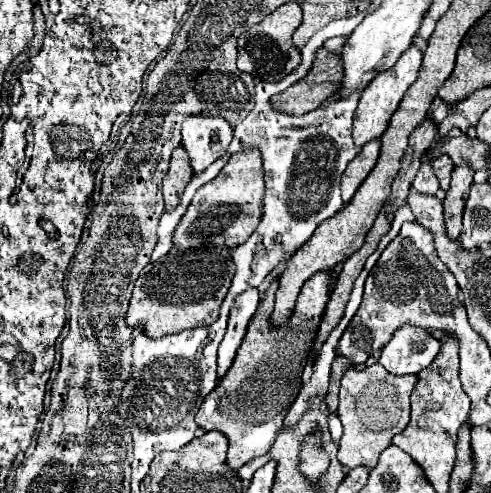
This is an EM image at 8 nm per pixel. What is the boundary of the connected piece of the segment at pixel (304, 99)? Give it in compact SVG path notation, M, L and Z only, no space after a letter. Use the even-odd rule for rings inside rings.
M320 48L316 52L316 62L312 64L312 70L300 82L292 84L286 92L272 96L272 106L292 116L306 114L318 108L330 98L334 86L340 82L340 70L340 58Z

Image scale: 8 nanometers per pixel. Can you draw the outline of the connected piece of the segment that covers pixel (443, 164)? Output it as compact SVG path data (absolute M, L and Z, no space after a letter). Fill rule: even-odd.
M442 154L442 156L438 156L438 158L432 160L432 168L434 168L434 174L436 174L438 180L440 180L440 188L442 188L442 190L448 190L450 174L452 174L452 170L454 170L452 160L450 160L446 154Z

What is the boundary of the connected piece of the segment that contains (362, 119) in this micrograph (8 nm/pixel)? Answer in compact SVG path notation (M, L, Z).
M412 42L412 46L408 46L408 50L400 56L400 60L388 68L388 70L382 70L380 74L376 74L372 78L372 82L366 86L366 90L362 92L360 96L360 102L358 102L358 108L356 108L356 114L354 114L354 144L358 148L362 148L366 142L370 142L372 138L378 138L384 134L386 126L388 126L388 120L390 116L394 114L394 110L398 108L404 92L410 88L410 84L416 80L416 74L418 74L418 68L420 68L420 62L422 62L422 50L418 44Z

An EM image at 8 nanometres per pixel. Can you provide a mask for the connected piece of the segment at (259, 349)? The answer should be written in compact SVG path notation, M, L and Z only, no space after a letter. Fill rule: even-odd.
M332 272L314 274L304 284L290 320L280 328L272 328L268 324L274 308L274 292L278 290L276 280L270 284L266 298L260 302L256 314L248 324L248 332L242 340L242 346L238 348L230 370L204 398L200 410L196 412L196 424L202 430L218 430L224 432L224 436L228 438L226 462L230 470L238 470L246 462L264 456L276 440L276 434L282 428L282 410L286 414L302 386L300 376L314 340L314 322L316 326L320 324L330 298L330 274Z

